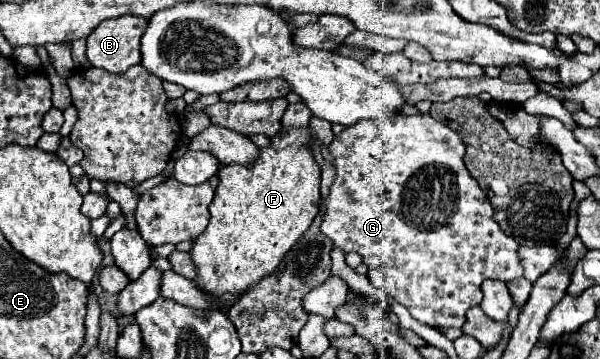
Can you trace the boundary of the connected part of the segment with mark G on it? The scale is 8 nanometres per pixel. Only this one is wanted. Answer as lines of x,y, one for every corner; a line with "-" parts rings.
393,116
387,122
379,122
379,120
363,120
357,126
349,126
345,128
339,136
335,136
335,140
329,146
331,154
335,156
335,168
337,168
337,176
335,182
331,186
331,194
329,198
323,200
327,212
321,224
321,232
325,236
329,236
333,240
333,244
345,252
357,252
363,256
363,264
369,268
369,280
385,290
389,296
393,296
399,304
403,304
411,316
423,324
429,326
455,326
461,328
465,322
465,310
471,306
479,304
479,292
481,292
481,282
483,280
503,280
509,282
513,278
521,278
523,270
521,264
517,262
517,242
513,242
513,238
509,238
507,234
503,234
503,230
499,228
499,224
493,220
493,208
485,196
485,192
479,188
479,184
471,178
469,170
463,164
463,154
465,154
465,144
461,142
459,134
453,132
449,126
433,120
431,116

